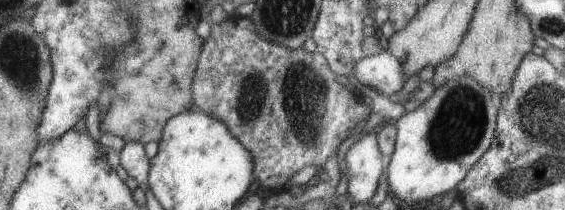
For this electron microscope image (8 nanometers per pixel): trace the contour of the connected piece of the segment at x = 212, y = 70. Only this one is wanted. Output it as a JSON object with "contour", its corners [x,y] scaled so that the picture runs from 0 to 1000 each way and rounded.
{"contour":[[[404,76],[386,114],[373,100],[368,100],[368,110],[372,124],[372,171],[365,190],[359,190],[347,338],[336,400],[342,519],[368,543],[368,552],[375,552],[381,571],[389,571],[404,610],[407,643],[414,648],[442,724],[442,743],[446,743],[446,838],[450,838],[450,852],[453,848],[457,890],[499,919],[506,905],[503,886],[506,886],[510,848],[526,810],[538,800],[538,790],[570,795],[581,752],[595,724],[595,705],[614,657],[612,648],[619,638],[619,619],[630,610],[630,590],[641,581],[657,538],[655,505],[644,500],[637,457],[628,452],[604,400],[598,400],[598,390],[593,390],[593,357],[581,324],[577,286],[561,243],[545,252],[531,229],[512,238],[510,229],[485,210],[485,200],[474,200],[464,171],[457,171],[457,152],[450,143],[450,114],[444,114],[439,81]]]}

